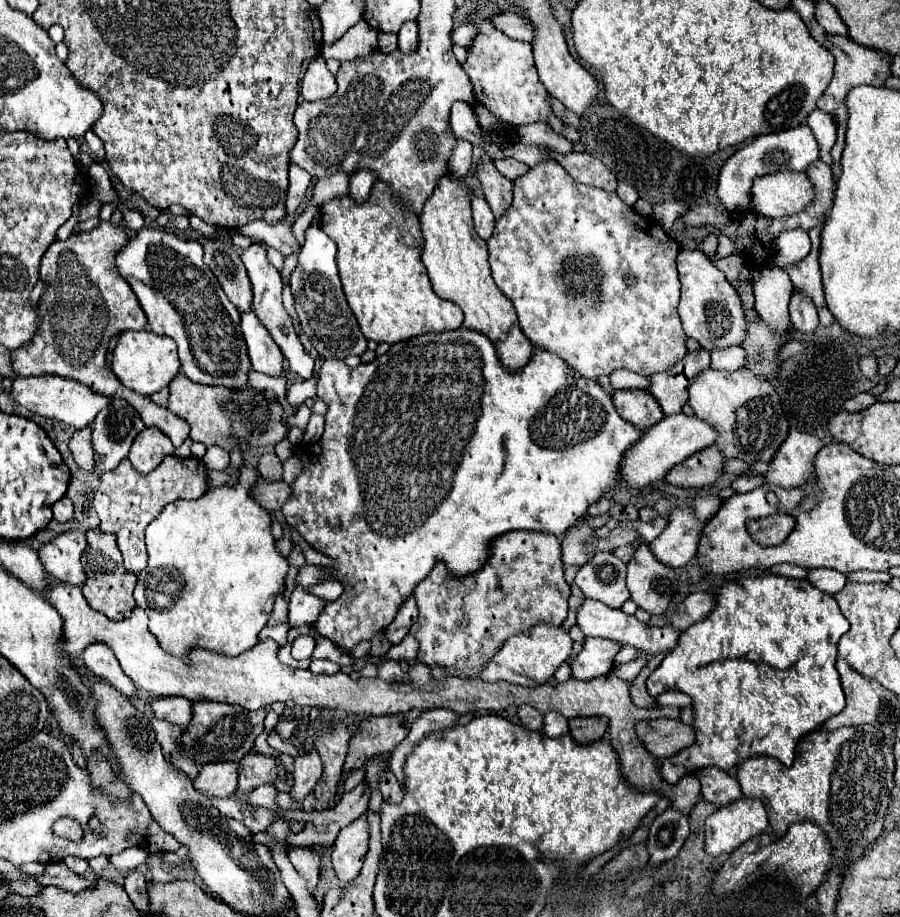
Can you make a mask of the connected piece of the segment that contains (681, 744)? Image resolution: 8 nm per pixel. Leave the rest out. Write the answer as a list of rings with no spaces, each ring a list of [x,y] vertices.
[[[678,719],[640,721],[636,723],[636,733],[646,751],[656,759],[672,757],[696,741],[694,729]]]

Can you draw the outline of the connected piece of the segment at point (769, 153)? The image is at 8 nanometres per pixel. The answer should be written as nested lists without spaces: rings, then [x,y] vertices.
[[[800,125],[780,133],[760,135],[748,145],[744,145],[740,151],[736,151],[724,163],[718,179],[718,199],[726,205],[728,211],[742,211],[742,209],[746,211],[750,209],[750,187],[756,177],[778,171],[806,171],[806,167],[818,159],[818,153],[820,153],[818,141],[808,125]]]

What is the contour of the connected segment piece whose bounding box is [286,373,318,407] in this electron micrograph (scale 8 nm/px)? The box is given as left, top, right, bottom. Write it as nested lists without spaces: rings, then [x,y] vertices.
[[[314,373],[308,381],[296,381],[288,393],[286,393],[286,401],[290,405],[302,405],[308,397],[316,397],[316,383],[318,383],[318,373]]]

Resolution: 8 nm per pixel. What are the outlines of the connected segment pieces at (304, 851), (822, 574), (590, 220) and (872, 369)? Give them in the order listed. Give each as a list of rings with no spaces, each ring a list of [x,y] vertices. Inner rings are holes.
[[[312,845],[312,847],[292,847],[288,851],[288,859],[294,865],[294,869],[304,877],[306,889],[310,895],[316,891],[316,883],[320,877],[320,851],[322,845]]]
[[[818,567],[818,569],[808,569],[806,579],[820,591],[836,595],[844,585],[846,585],[846,575],[828,567]]]
[[[552,159],[542,161],[536,167],[532,167],[524,177],[514,181],[512,207],[506,211],[504,217],[500,217],[496,221],[494,233],[492,233],[490,241],[488,241],[488,251],[490,251],[492,277],[494,277],[496,285],[500,287],[500,291],[506,297],[510,297],[510,301],[514,303],[524,335],[536,347],[552,351],[558,357],[562,357],[576,373],[580,373],[580,375],[584,375],[588,379],[594,379],[594,381],[598,377],[602,377],[602,375],[612,375],[616,369],[628,369],[628,371],[634,371],[638,375],[650,377],[654,373],[666,371],[668,367],[672,367],[674,363],[678,363],[678,361],[682,361],[686,357],[686,353],[688,353],[688,349],[686,349],[686,333],[682,331],[678,311],[676,311],[678,309],[678,299],[680,299],[680,281],[678,281],[678,271],[676,271],[676,255],[678,255],[680,247],[656,223],[652,223],[650,219],[646,221],[634,209],[630,209],[626,203],[622,203],[616,193],[606,193],[606,191],[602,191],[598,187],[576,183],[572,177],[568,181],[568,173],[560,163],[556,163]],[[626,275],[634,275],[636,285],[628,287],[626,285]]]
[[[866,355],[866,357],[860,357],[860,371],[862,375],[866,375],[870,381],[874,383],[882,383],[884,379],[878,379],[878,373],[876,373],[876,359],[874,355]]]

